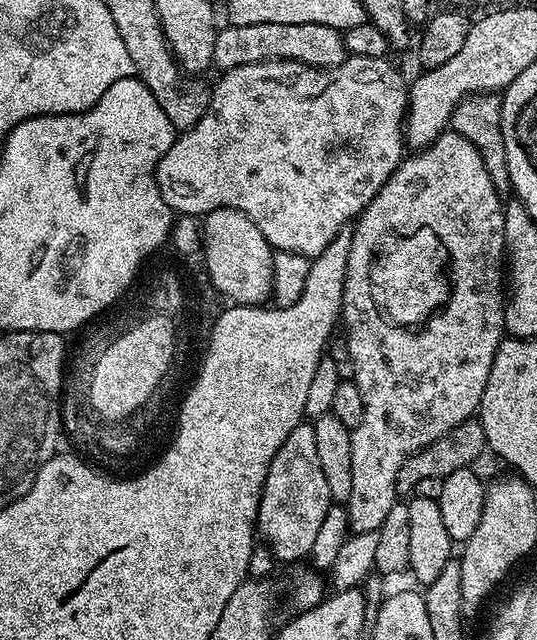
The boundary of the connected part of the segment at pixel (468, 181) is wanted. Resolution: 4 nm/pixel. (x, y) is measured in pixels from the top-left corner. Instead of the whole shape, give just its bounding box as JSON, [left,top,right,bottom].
[341,131,506,534]

